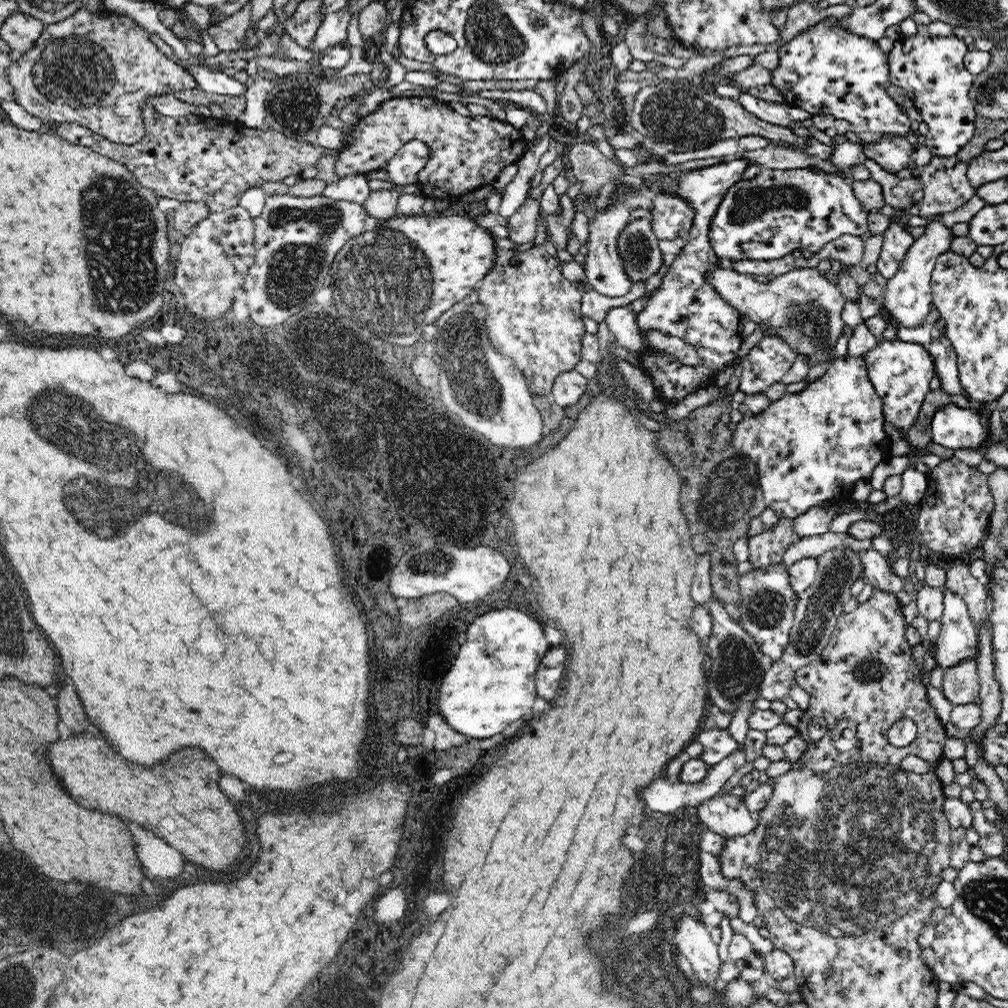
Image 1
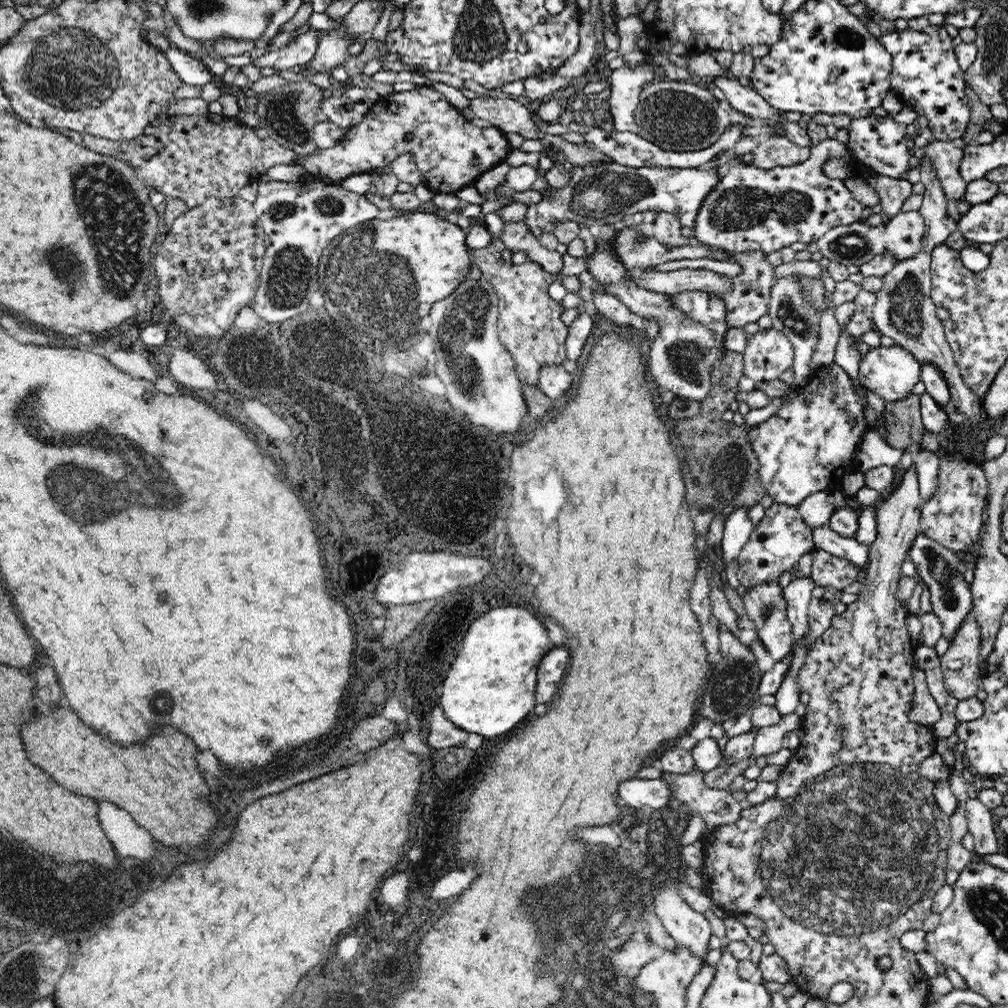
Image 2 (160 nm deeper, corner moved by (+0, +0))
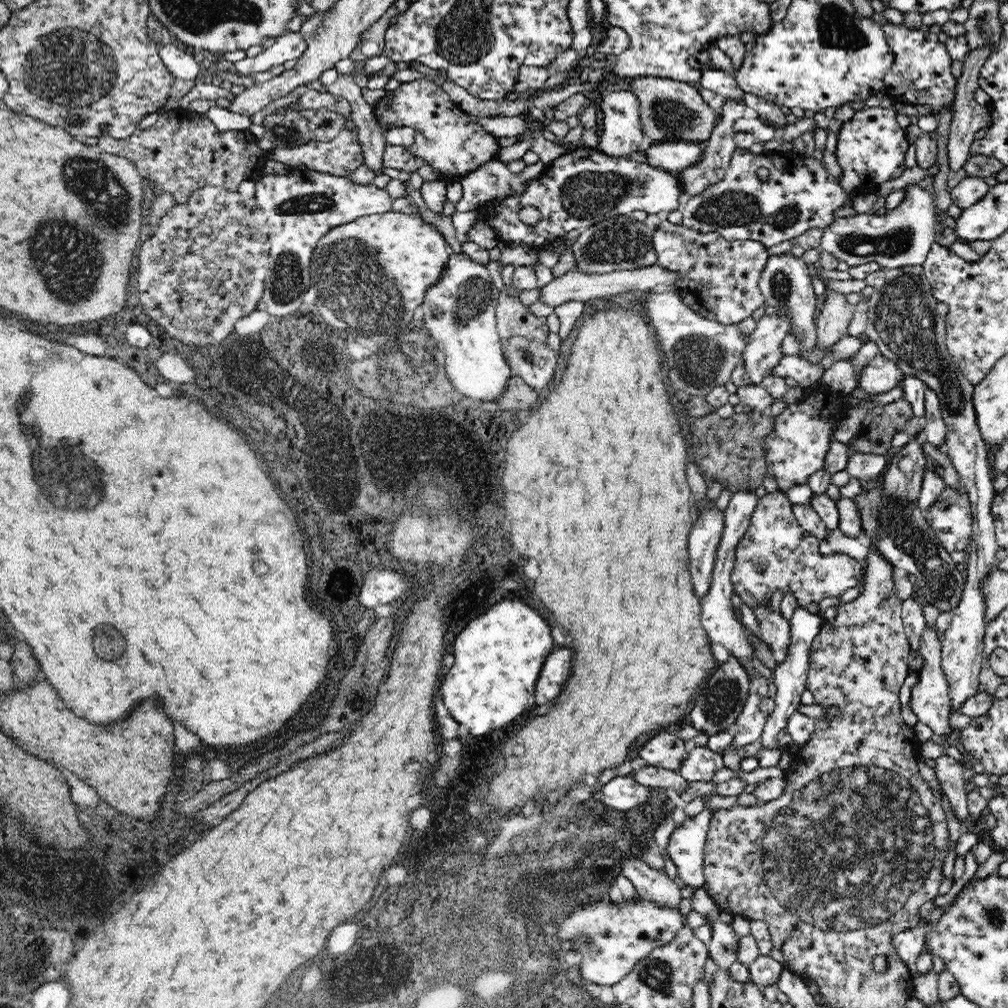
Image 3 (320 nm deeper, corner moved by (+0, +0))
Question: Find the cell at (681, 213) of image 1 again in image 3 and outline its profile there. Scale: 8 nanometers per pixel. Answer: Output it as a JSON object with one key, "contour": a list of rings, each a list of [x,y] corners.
{"contour":[[[662,221],[653,232],[657,264],[681,276],[673,289],[681,301],[708,320],[725,325],[738,324],[765,304],[759,287],[769,249],[755,240],[730,241],[716,232],[713,236],[695,234],[684,225]]]}

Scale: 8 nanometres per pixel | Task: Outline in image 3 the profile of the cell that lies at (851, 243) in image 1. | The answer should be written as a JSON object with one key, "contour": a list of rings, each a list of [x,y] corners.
{"contour":[[[918,183],[906,186],[902,191],[904,202],[888,210],[881,217],[851,213],[840,216],[823,228],[819,250],[833,254],[848,266],[877,262],[882,269],[899,269],[918,266],[926,260],[928,251],[935,242],[937,211],[933,194]]]}

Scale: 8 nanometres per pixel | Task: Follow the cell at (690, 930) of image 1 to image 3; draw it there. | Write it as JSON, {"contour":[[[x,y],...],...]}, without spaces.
{"contour":[[[624,857],[621,869],[640,897],[679,911],[681,889],[665,872],[651,868],[638,857]]]}

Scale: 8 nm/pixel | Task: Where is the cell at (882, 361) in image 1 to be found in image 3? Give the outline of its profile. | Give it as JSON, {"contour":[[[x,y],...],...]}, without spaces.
{"contour":[[[879,353],[861,370],[857,386],[866,394],[884,394],[896,388],[904,378],[896,363]]]}

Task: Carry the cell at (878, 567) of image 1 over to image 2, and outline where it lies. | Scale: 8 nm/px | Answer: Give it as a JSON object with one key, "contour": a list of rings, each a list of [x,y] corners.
{"contour":[[[822,525],[811,529],[816,550],[828,552],[833,556],[853,562],[858,568],[868,568],[870,546],[858,542],[855,538],[844,538],[829,526]]]}

